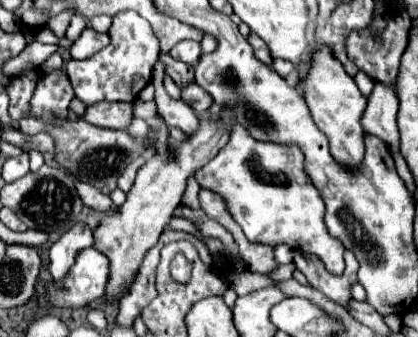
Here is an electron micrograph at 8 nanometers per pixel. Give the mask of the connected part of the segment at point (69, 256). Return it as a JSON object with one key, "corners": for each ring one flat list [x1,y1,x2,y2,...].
{"corners":[[87,223,71,225,71,229,65,235,61,235,59,241,55,241,49,249,49,271,53,279,65,277,65,273,75,261,75,255,81,249,91,247,91,245,93,245,91,227]]}

